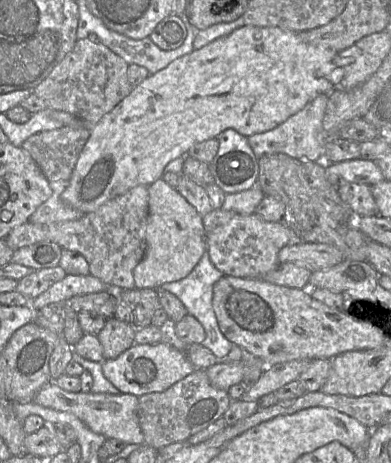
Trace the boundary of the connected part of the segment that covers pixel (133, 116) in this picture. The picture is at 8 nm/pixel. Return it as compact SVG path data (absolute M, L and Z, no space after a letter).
M244 25L231 34L220 37L206 46L193 50L191 53L172 61L167 67L155 74L150 74L139 85L135 86L131 93L121 100L110 112L105 114L95 125L91 125L90 136L85 143L70 178L69 186L62 192L61 200L83 214L92 212L102 204L138 185L149 186L165 173L166 165L172 160L188 156L187 153L195 144L217 138L226 129L234 129L246 138L251 135L269 131L290 116L300 111L308 102L321 94L329 94L335 89L335 85L326 78L326 73L331 69L333 59L339 51L334 51L322 46L309 44L303 41L298 32L290 31L280 27L257 27Z

